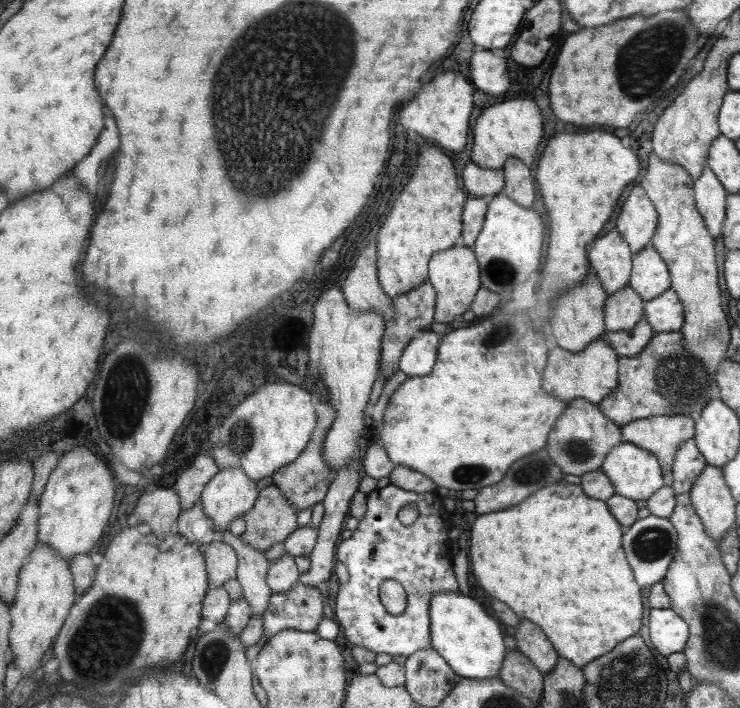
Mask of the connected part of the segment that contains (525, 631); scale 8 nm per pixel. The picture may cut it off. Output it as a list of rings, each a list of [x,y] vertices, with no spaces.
[[[522,620],[516,628],[514,638],[517,644],[516,650],[526,655],[539,671],[546,674],[556,668],[559,660],[558,654],[552,648],[552,644],[548,642],[548,638],[544,636],[544,632],[536,624]]]

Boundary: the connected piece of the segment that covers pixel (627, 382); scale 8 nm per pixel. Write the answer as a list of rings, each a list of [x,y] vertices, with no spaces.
[[[679,331],[656,333],[638,356],[619,357],[619,362],[620,384],[600,403],[601,411],[618,426],[651,416],[684,415],[696,421],[706,405],[719,396],[715,378],[711,379],[705,366],[685,349]]]

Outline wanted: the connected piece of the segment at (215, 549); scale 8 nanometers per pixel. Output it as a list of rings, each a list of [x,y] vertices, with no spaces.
[[[217,538],[203,547],[206,566],[209,567],[210,588],[222,587],[226,581],[237,578],[237,566],[240,560],[237,551],[229,543]]]

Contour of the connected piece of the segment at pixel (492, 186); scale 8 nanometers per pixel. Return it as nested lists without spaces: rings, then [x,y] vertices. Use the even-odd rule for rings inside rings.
[[[472,161],[462,170],[462,182],[471,197],[491,199],[504,188],[505,172],[503,169],[490,170],[481,167]]]

